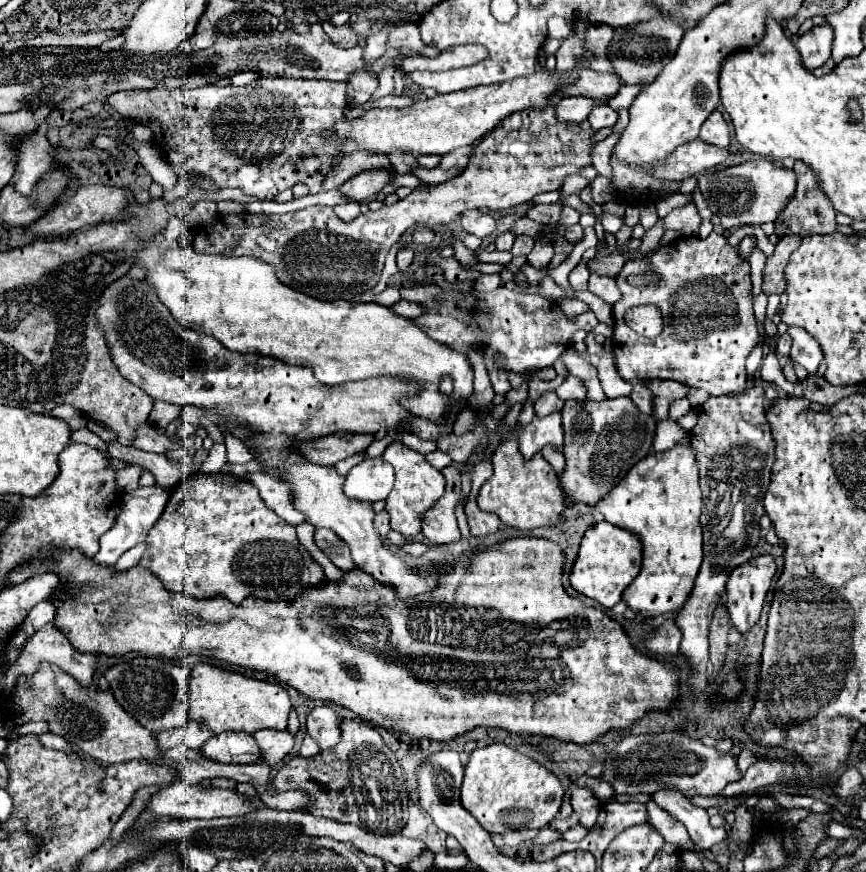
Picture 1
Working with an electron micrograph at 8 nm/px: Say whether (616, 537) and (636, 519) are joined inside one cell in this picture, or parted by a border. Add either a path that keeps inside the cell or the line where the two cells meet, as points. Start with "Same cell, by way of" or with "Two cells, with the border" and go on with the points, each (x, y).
Two cells, with the border (600, 519), (632, 531), (642, 541), (643, 557), (640, 572), (636, 579), (634, 579), (634, 582), (630, 583), (629, 587), (626, 587), (622, 600)

